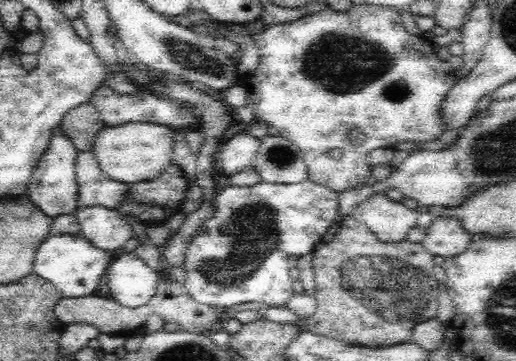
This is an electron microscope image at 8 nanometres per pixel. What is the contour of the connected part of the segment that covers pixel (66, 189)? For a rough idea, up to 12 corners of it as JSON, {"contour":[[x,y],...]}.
{"contour":[[56,126],[27,198],[52,220],[76,214],[79,152]]}

